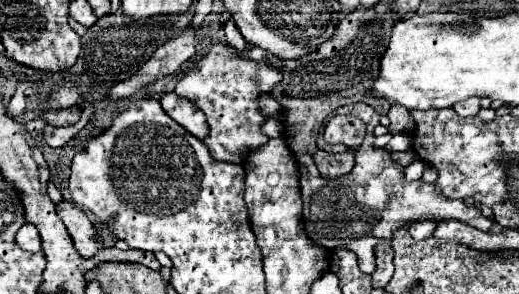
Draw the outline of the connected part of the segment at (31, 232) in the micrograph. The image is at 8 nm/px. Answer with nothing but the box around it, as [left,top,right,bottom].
[17,223,41,251]

